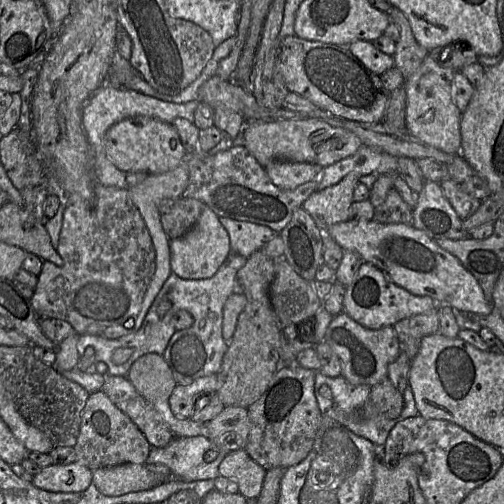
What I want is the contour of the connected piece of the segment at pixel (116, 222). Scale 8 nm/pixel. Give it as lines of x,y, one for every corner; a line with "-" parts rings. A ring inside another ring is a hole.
96,183
92,201
69,202
69,200
63,196
63,200
65,199
66,206
63,213
63,223
60,232
59,243
56,248
56,251
62,257
64,263
62,266
57,266
51,261
45,260
43,262
42,270
38,275
37,285
34,288
33,296
31,297
31,303
39,318
65,320
69,322
73,326
74,330
80,335
102,334
103,330
109,326
124,325
128,319
133,318
133,316
138,314
141,310
145,293
156,269
155,249
145,222
139,210
131,201
127,188
121,189

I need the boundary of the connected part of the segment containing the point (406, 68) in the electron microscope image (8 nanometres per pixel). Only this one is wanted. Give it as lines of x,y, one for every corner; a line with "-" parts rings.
396,7
388,11
390,21
399,27
399,39
393,54
394,66
402,73
405,80
418,68
429,51
416,41
409,21

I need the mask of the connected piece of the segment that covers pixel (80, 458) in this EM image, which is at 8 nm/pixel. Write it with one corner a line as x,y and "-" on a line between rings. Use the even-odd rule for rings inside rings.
103,391
89,394
74,446
76,461
90,470
126,463
146,464
151,447
139,428

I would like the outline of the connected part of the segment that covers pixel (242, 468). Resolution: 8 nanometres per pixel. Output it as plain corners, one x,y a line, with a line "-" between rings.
244,449
227,453
219,465
219,475
235,481
238,493
247,499
257,499
266,472

